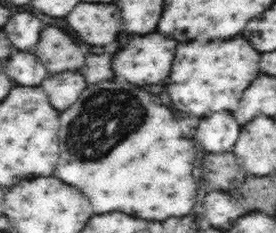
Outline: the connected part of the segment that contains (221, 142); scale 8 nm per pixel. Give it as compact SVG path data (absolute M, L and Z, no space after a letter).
M212 114L198 120L196 138L208 152L224 152L236 144L240 128L232 114Z

